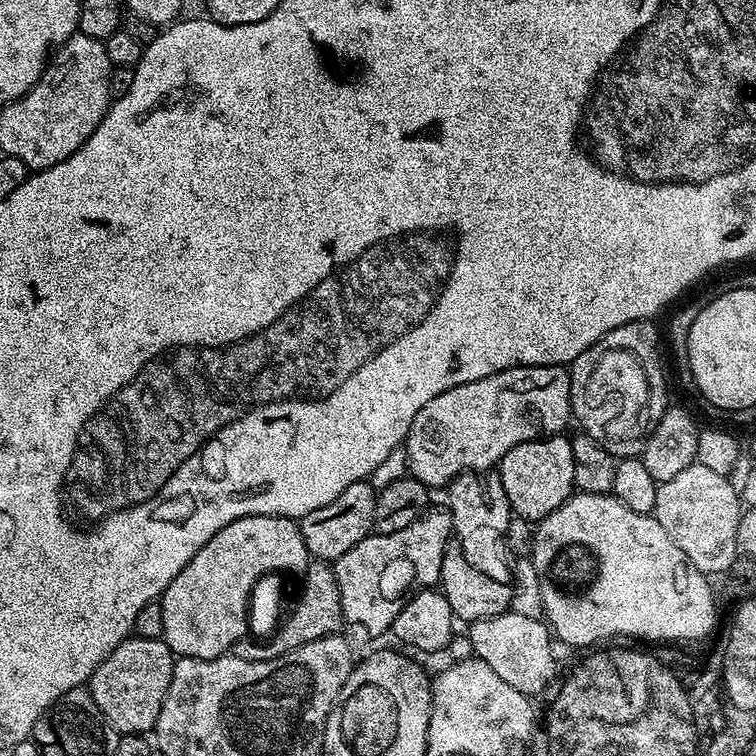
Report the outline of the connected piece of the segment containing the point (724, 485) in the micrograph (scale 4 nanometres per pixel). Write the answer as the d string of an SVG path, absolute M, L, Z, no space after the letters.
M695 463L686 466L682 474L670 478L670 482L656 485L655 517L670 534L673 543L678 546L680 554L692 556L695 565L707 569L724 568L732 558L732 545L738 537L742 523L740 504L742 496L732 485L733 481L722 474L714 474L714 470Z

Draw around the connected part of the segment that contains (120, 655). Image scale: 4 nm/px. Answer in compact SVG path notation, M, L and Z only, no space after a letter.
M138 635L124 640L94 670L90 691L98 710L118 734L135 736L155 729L166 690L170 690L174 653L163 639L147 640Z

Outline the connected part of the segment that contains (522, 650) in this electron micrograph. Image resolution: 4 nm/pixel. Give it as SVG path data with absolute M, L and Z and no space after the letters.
M509 610L489 620L473 620L469 628L472 628L468 636L472 639L473 650L476 651L473 652L475 659L486 662L486 666L490 666L490 670L494 670L494 674L498 674L502 682L510 682L510 686L514 686L514 690L518 690L523 696L534 694L534 690L542 690L553 683L552 675L556 672L556 656L552 653L554 640L544 620L525 618L523 614Z

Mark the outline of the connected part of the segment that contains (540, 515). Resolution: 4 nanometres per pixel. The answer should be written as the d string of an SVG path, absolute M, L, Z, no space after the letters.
M557 434L522 442L501 458L498 471L502 490L506 490L508 506L513 513L533 522L544 520L566 503L576 487L571 439L567 435Z

